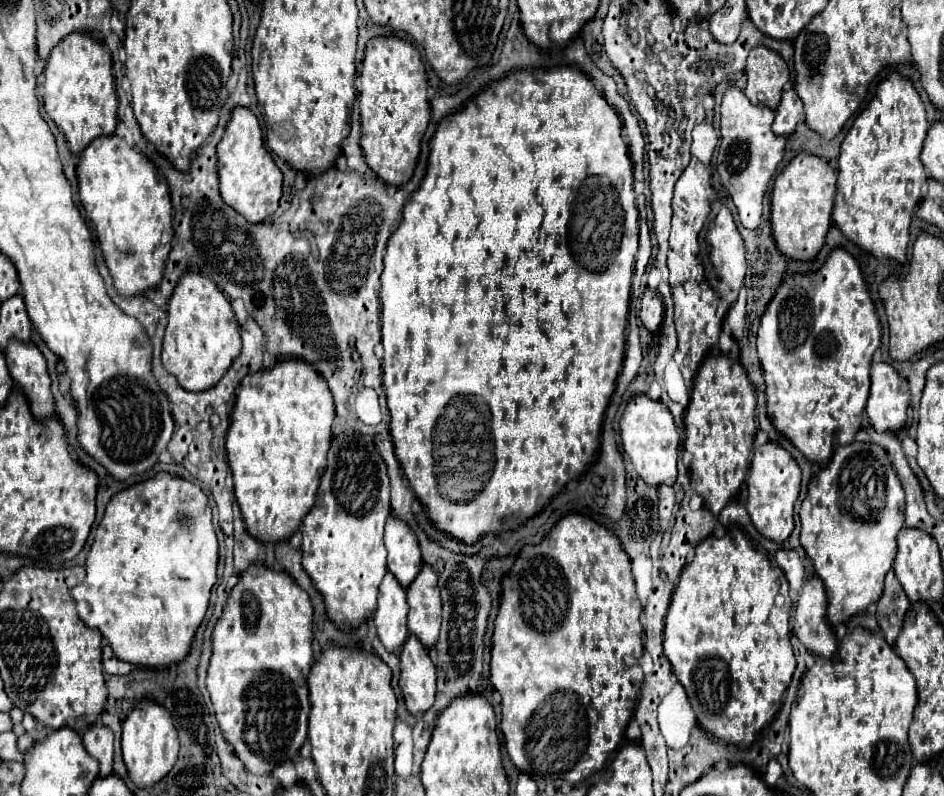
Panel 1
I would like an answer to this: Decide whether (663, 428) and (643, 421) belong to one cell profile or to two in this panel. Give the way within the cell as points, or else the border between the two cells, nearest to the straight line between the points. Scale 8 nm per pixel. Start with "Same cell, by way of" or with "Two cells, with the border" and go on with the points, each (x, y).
Same cell, by way of (661, 432)

